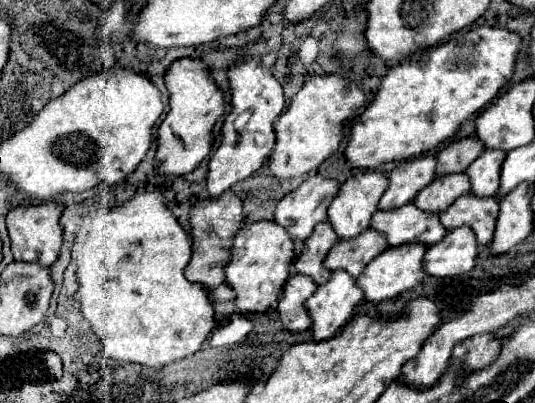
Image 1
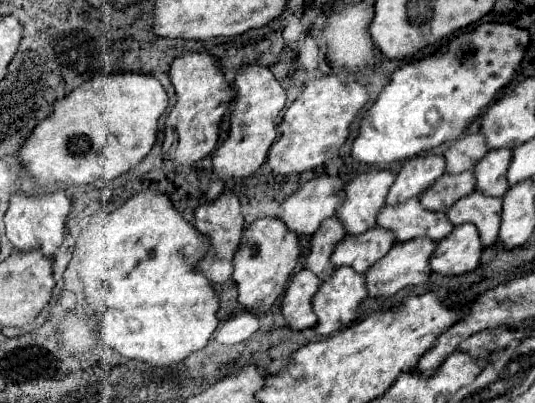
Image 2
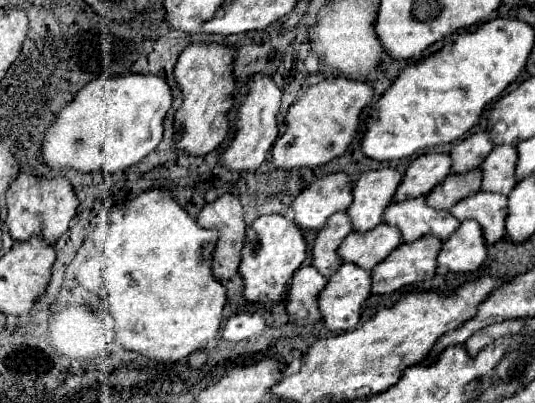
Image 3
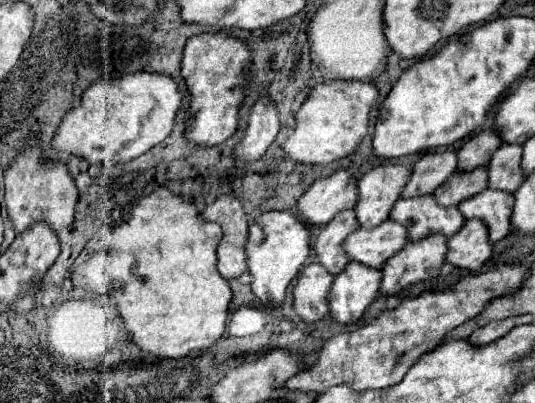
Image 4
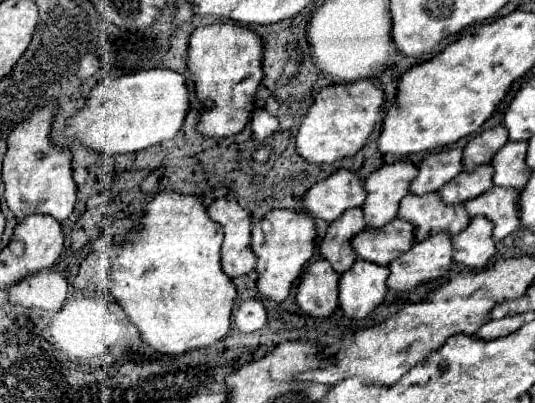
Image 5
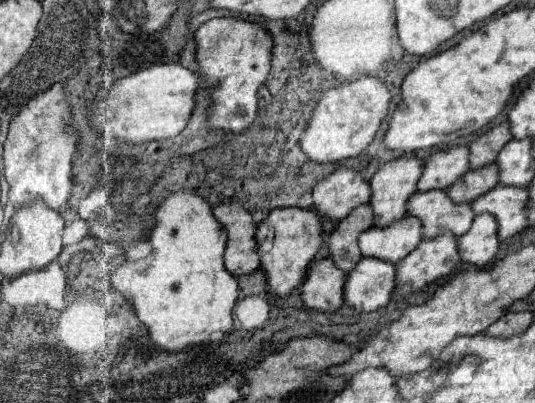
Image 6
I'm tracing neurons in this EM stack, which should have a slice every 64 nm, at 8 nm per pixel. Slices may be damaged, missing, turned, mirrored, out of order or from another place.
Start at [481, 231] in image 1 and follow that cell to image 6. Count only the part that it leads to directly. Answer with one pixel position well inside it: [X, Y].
[509, 205]

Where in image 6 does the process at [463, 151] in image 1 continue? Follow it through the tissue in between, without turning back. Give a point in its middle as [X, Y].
[484, 151]

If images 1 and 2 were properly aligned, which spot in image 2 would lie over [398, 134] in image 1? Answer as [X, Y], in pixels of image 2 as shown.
[398, 134]

